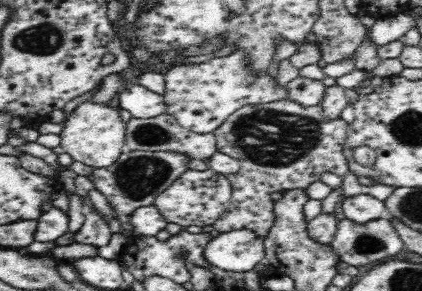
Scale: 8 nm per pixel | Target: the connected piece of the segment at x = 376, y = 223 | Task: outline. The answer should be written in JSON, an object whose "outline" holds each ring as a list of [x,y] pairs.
{"outline":[[[387,216],[363,224],[345,218],[338,222],[331,248],[342,261],[356,267],[405,250],[395,225]]]}

